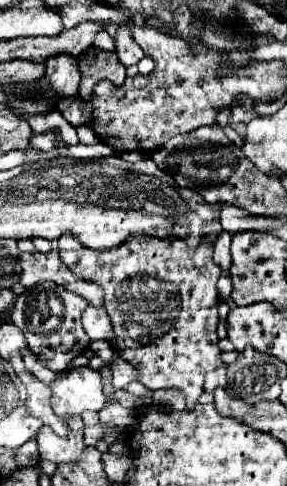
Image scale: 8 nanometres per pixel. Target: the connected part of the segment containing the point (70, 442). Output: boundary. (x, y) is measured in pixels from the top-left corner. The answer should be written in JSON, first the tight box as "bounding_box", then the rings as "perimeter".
{"bounding_box":[37,429,85,465],"perimeter":[[[41,429],[41,433],[37,435],[37,443],[41,459],[53,461],[57,465],[77,461],[77,457],[81,457],[81,453],[85,451],[81,431],[71,431],[67,437],[59,437],[51,429]]]}

